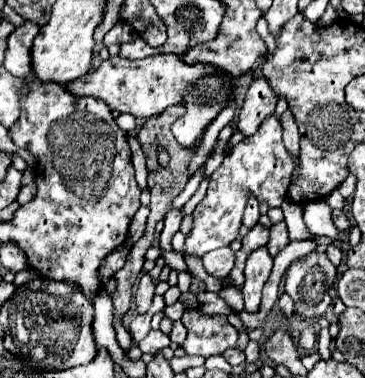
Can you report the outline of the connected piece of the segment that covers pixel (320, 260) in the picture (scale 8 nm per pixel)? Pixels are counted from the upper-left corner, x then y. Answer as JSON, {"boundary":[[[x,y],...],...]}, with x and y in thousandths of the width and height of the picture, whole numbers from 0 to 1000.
{"boundary":[[[847,669],[786,712],[781,770],[808,796],[808,823],[830,839],[879,839],[901,802],[901,765],[923,743],[923,706],[890,669]]]}

